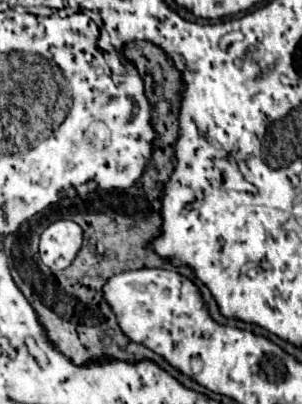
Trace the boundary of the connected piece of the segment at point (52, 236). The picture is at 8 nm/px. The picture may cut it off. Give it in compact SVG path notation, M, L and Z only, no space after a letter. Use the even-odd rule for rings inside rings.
M61 219L51 223L39 241L41 261L51 269L65 269L71 265L80 250L83 233L77 223Z

